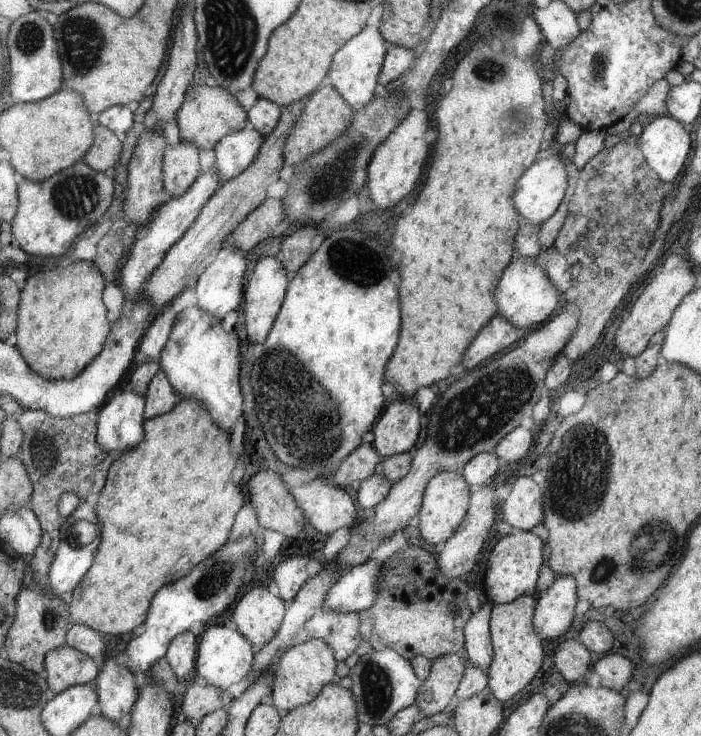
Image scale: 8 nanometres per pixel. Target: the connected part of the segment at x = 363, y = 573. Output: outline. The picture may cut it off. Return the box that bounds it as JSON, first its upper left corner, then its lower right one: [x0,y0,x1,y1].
[322,560,384,613]

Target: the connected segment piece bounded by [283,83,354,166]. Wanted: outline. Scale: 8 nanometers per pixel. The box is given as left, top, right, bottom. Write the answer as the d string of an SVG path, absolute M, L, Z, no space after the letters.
M324 83L307 100L297 125L291 130L290 136L284 145L285 164L300 166L313 154L326 149L337 138L347 133L352 121L354 121L354 111L351 104L336 90L336 87L332 86L332 84Z

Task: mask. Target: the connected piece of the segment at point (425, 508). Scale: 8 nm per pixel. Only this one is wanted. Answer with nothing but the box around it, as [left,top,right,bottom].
[418,471,471,545]

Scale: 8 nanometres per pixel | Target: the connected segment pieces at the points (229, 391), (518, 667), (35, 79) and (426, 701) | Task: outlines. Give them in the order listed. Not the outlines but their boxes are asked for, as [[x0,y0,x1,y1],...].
[[144,305,242,432],[486,595,544,702],[8,12,63,102],[415,653,468,717]]

